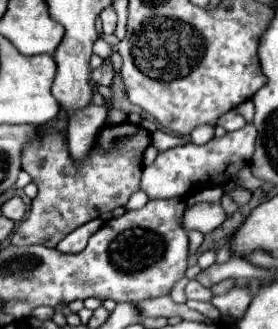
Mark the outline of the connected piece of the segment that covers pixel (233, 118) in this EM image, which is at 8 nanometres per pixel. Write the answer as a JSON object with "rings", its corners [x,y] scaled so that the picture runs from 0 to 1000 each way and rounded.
{"rings":[[[820,337],[806,356],[791,356],[791,386],[806,386],[813,398],[849,398],[849,392],[871,392],[885,380],[878,356],[856,343],[856,337]]]}

